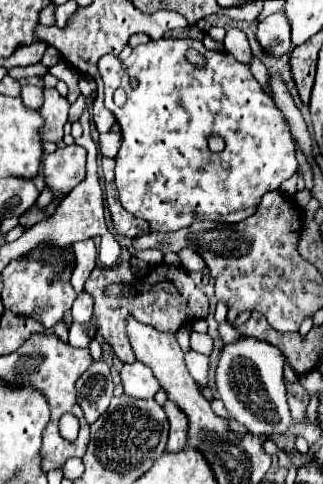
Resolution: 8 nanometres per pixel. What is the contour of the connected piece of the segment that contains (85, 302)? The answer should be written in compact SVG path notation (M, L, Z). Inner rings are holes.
M81 290L77 294L77 298L75 298L75 302L73 302L71 312L73 312L73 320L79 322L79 324L85 324L89 336L93 338L95 336L95 330L89 326L89 318L93 314L93 298L91 298L91 294L85 292L85 290Z

